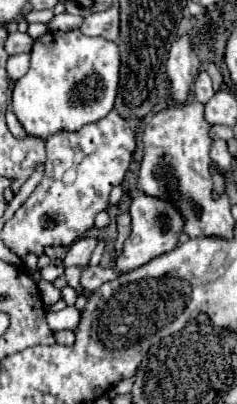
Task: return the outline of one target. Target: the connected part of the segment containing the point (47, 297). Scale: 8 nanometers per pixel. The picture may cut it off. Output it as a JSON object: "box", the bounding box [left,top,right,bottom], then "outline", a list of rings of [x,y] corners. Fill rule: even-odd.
{"box":[37,278,61,304],"outline":[[[39,278],[37,286],[39,286],[39,290],[41,290],[41,296],[43,296],[45,304],[55,304],[57,300],[61,300],[61,292],[59,292],[51,282],[47,282],[47,280]]]}

